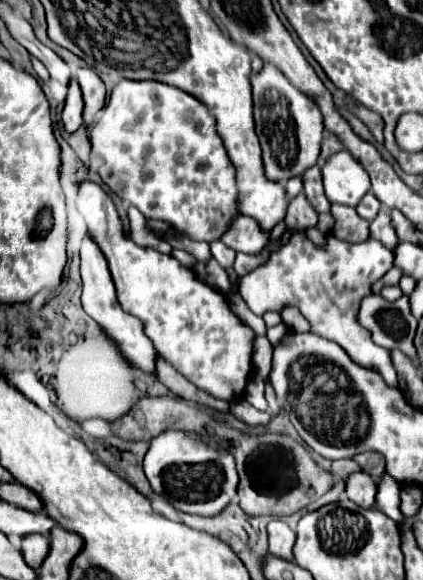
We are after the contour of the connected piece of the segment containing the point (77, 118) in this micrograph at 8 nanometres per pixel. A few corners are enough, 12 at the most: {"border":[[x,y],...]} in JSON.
{"border":[[69,84],[63,126],[69,134],[83,126],[83,98],[79,84]]}

